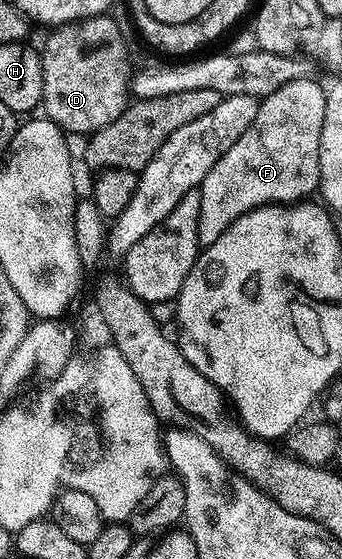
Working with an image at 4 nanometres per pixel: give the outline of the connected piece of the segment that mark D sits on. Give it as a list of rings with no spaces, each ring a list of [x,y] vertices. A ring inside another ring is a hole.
[[[91,16],[80,22],[67,22],[51,30],[54,31],[47,36],[46,43],[40,46],[44,76],[41,113],[52,119],[67,135],[95,134],[121,116],[132,98],[132,70],[130,74],[130,62],[126,59],[126,42],[122,39],[122,30],[110,16]]]

